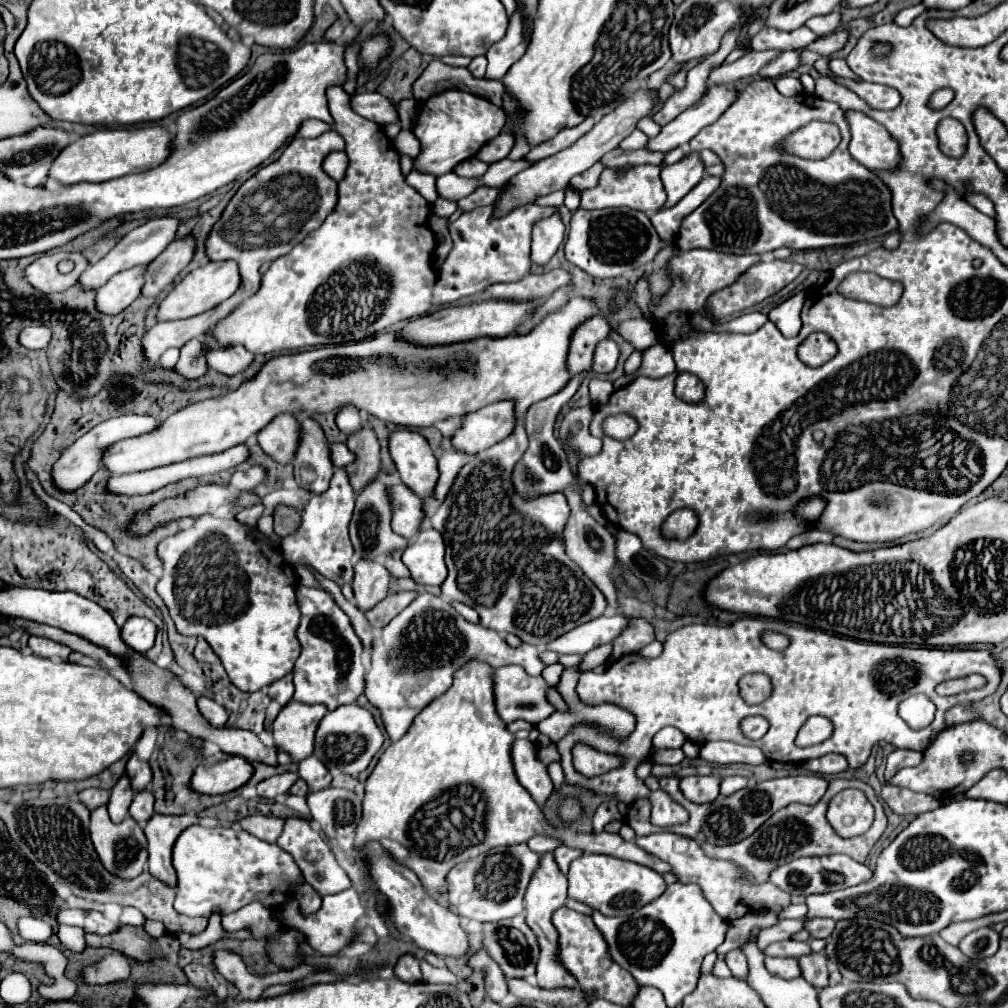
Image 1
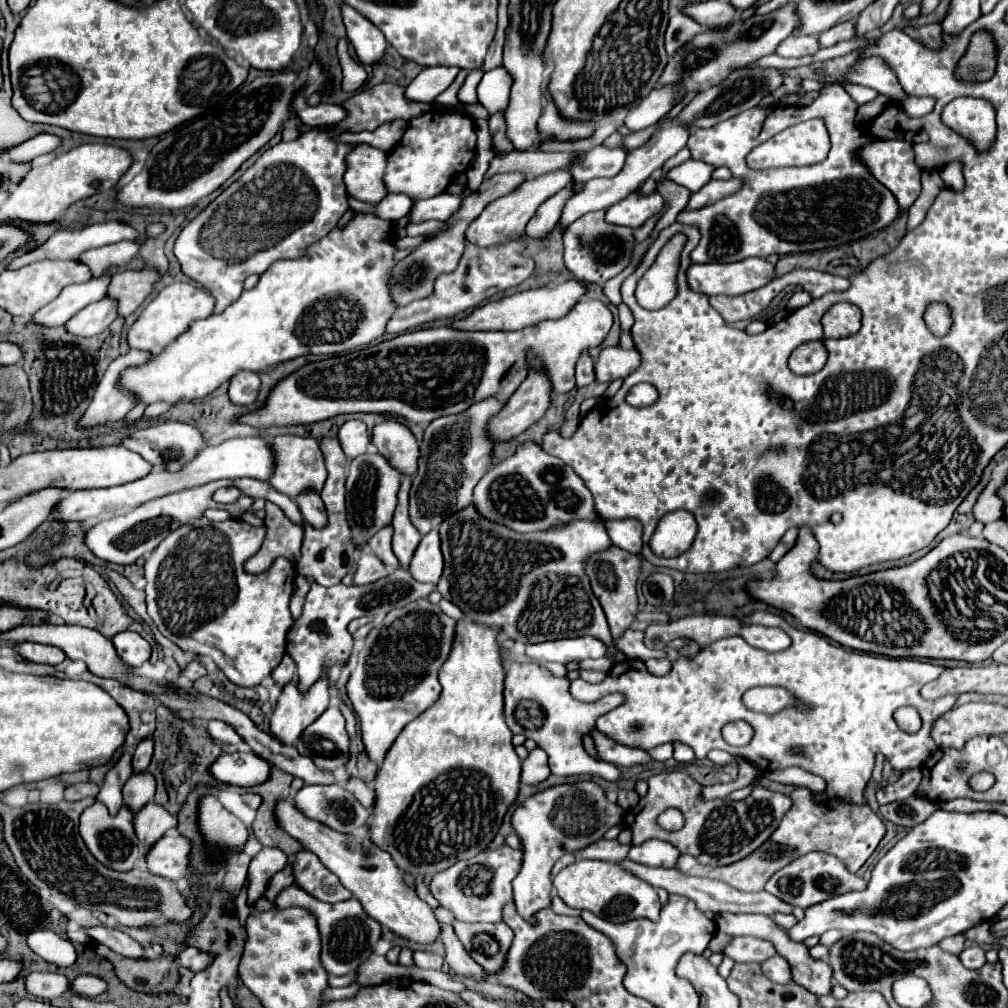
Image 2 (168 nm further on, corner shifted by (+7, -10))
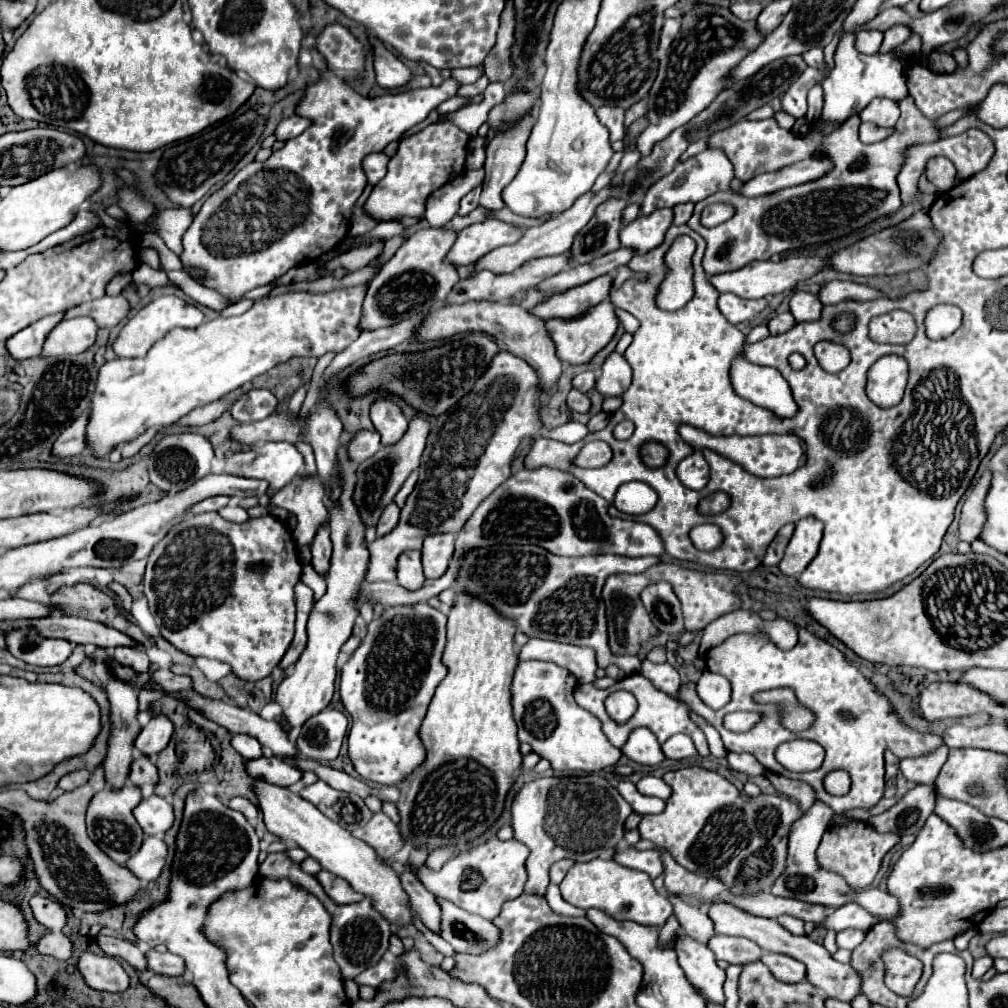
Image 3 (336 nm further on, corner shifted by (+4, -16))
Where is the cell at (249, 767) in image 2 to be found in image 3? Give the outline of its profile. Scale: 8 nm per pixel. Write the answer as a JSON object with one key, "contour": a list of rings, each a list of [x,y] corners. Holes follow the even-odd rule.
{"contour":[[[262,756],[258,760],[250,760],[246,762],[246,770],[252,778],[264,778],[266,782],[276,786],[292,786],[298,780],[302,780],[304,774],[300,768],[294,768],[294,764],[288,764],[286,760],[276,756]]]}

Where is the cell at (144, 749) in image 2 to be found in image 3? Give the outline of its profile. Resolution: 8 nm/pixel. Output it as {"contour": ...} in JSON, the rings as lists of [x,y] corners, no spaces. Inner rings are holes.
{"contour":[[[160,712],[160,714],[152,716],[150,722],[142,728],[134,746],[138,748],[138,752],[154,758],[160,750],[164,750],[168,746],[172,734],[174,734],[172,720]]]}

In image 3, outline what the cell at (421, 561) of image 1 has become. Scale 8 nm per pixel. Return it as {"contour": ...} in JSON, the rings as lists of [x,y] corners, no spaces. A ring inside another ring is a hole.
{"contour":[[[434,534],[424,540],[422,564],[426,578],[440,578],[454,554],[454,534]]]}

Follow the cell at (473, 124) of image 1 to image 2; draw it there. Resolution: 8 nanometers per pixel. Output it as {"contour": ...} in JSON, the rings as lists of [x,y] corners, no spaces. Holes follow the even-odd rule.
{"contour":[[[431,110],[409,120],[401,142],[389,152],[385,186],[389,192],[403,192],[411,200],[423,200],[445,192],[457,174],[467,172],[475,156],[475,122],[457,110]]]}

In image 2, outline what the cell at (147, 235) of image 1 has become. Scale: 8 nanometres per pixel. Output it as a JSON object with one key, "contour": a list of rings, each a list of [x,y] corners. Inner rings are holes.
{"contour":[[[103,274],[83,284],[69,284],[67,288],[63,288],[63,292],[53,302],[43,306],[33,316],[33,322],[39,322],[43,326],[65,324],[71,316],[75,316],[87,304],[105,298],[109,282],[111,282],[111,274]]]}

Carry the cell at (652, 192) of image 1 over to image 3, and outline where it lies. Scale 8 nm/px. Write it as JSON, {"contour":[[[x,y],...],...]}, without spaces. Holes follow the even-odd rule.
{"contour":[[[670,208],[654,210],[650,216],[638,216],[634,222],[620,230],[620,244],[632,248],[634,254],[646,254],[658,248],[672,226],[674,212]]]}

